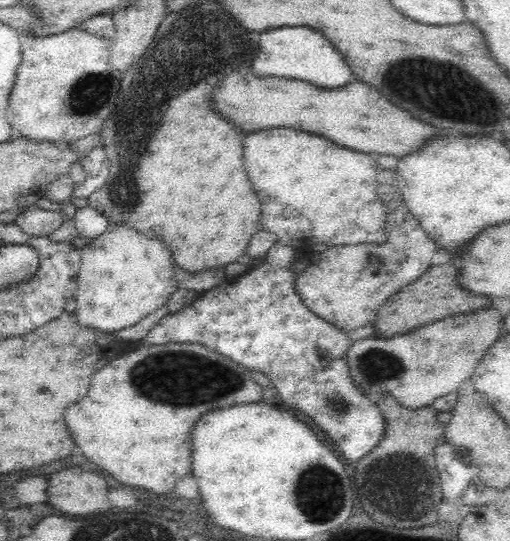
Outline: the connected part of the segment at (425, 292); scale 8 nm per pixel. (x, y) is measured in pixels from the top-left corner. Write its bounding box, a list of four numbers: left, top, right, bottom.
[374,264,492,338]

